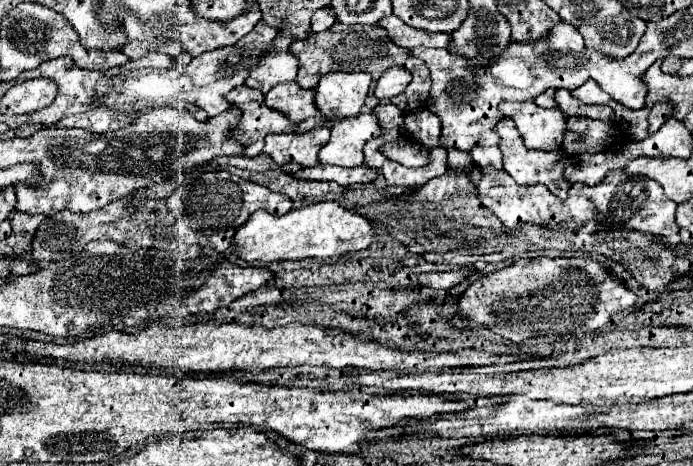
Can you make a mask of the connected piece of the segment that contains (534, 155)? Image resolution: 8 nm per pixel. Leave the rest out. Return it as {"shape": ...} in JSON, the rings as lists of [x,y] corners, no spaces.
{"shape":[[[500,120],[494,130],[500,136],[500,150],[502,150],[502,162],[504,162],[504,170],[520,184],[520,186],[534,186],[534,184],[544,184],[554,196],[558,196],[560,200],[566,200],[566,190],[570,188],[570,182],[564,178],[564,168],[566,168],[566,160],[560,152],[550,154],[550,152],[540,152],[540,150],[528,150],[522,144],[522,138],[514,126],[512,120]]]}

